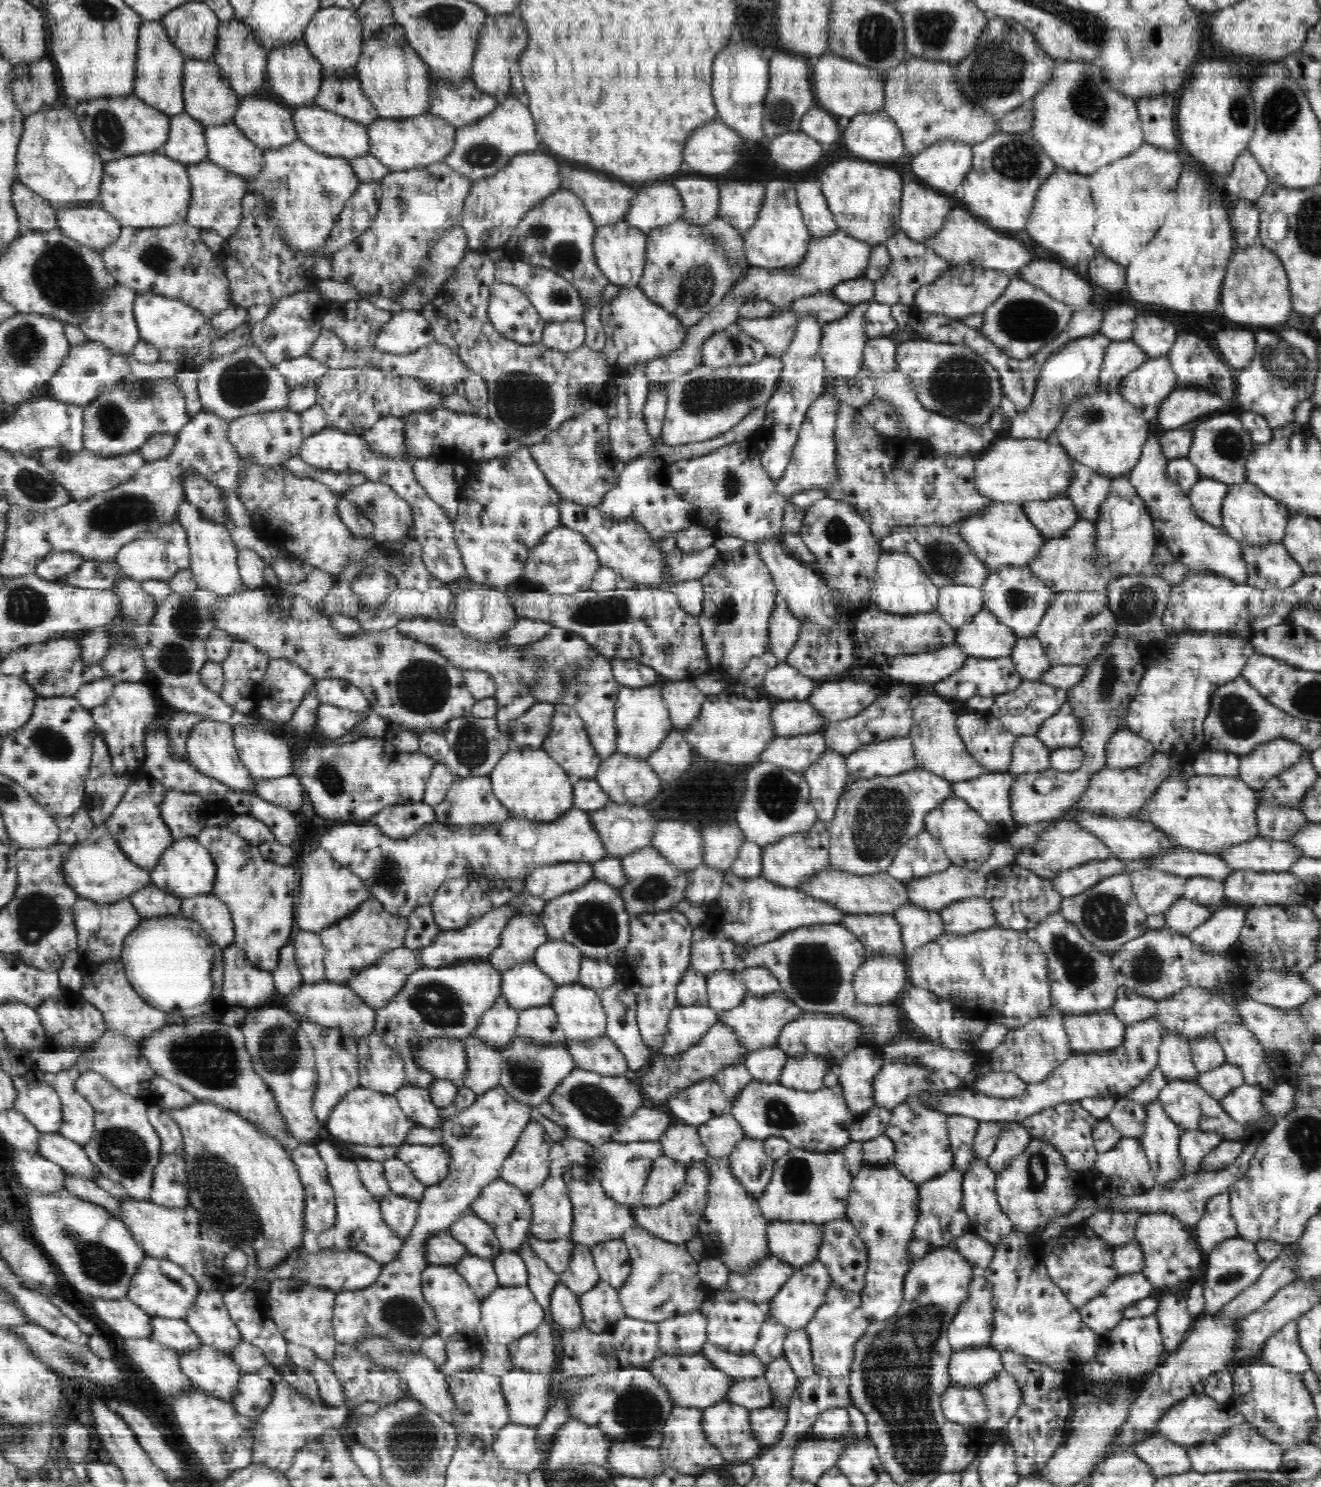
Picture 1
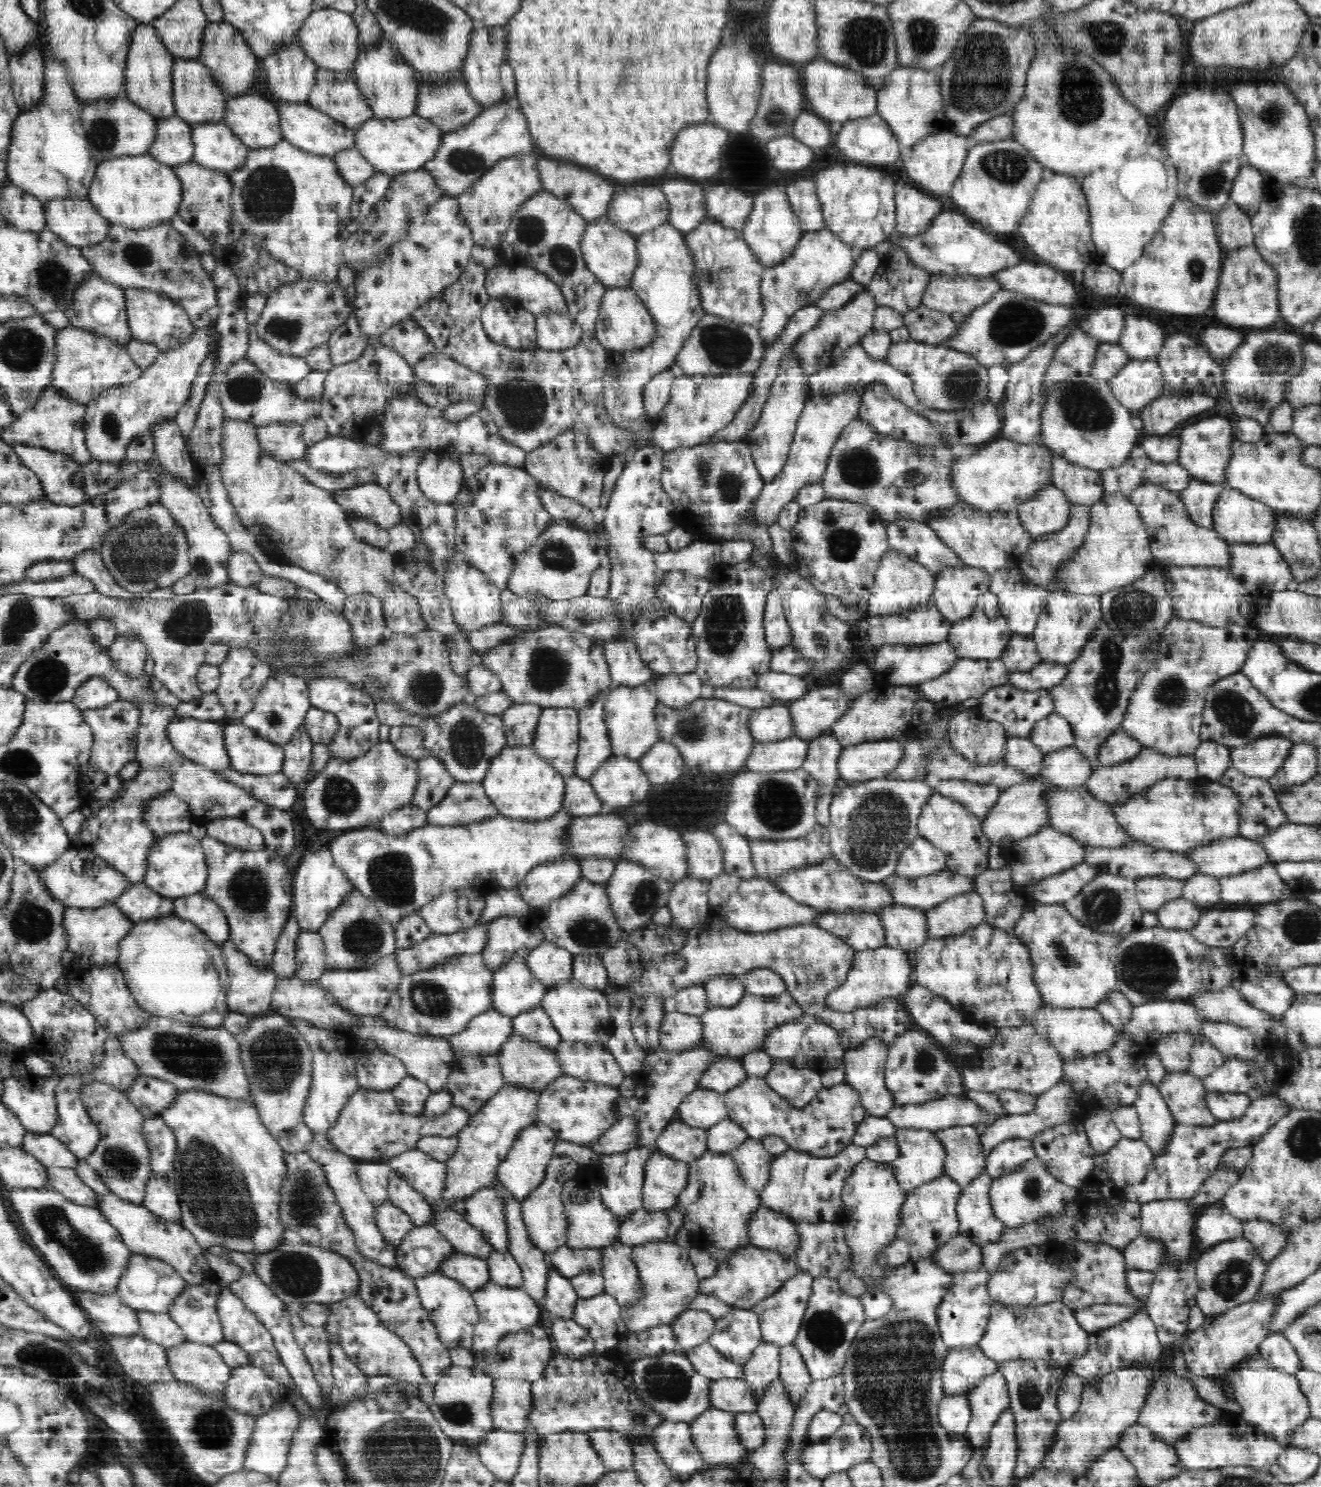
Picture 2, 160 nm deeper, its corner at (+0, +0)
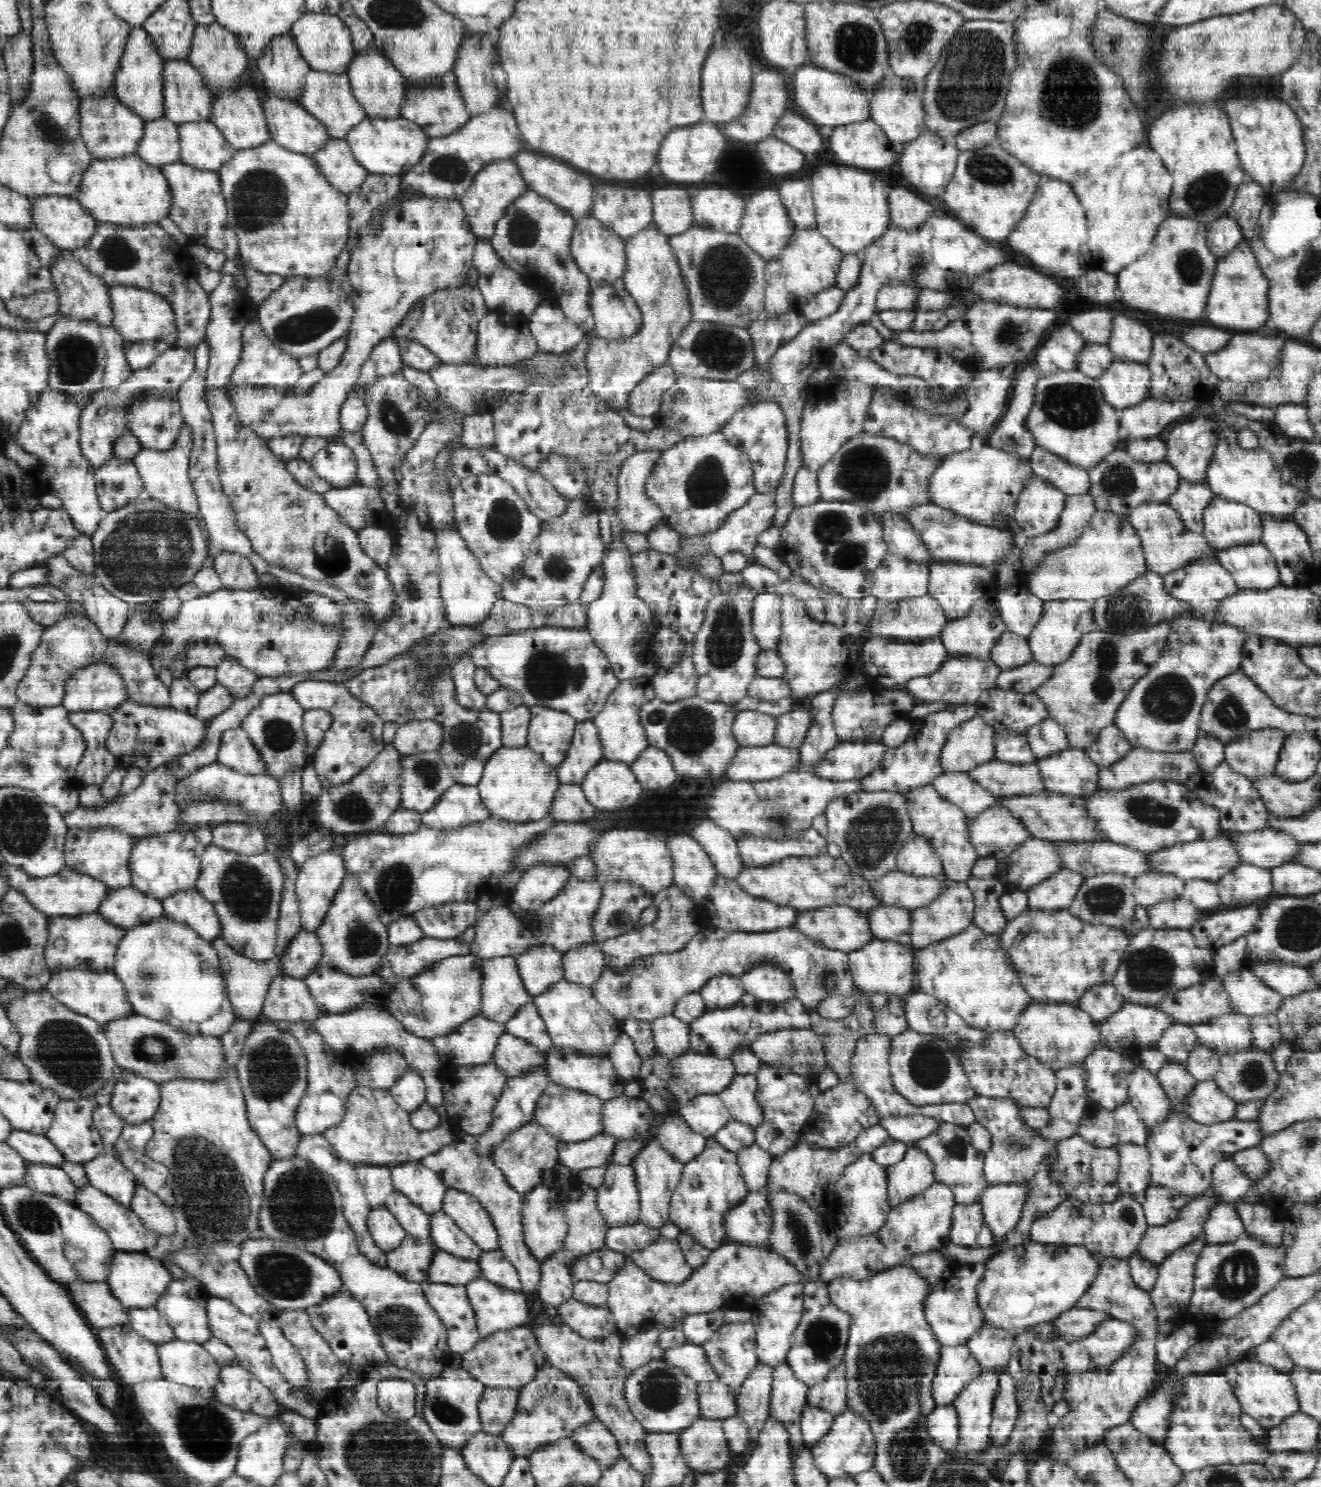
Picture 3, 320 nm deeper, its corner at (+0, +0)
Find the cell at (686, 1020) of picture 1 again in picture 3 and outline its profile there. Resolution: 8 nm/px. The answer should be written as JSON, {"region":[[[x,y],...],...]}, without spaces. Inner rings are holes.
{"region":[[[670,1014],[651,1021],[655,1048],[670,1061],[687,1053],[690,1046],[689,1023]]]}

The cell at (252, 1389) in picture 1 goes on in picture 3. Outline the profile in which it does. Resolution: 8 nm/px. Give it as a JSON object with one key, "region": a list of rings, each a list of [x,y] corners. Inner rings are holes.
{"region":[[[238,1362],[221,1367],[220,1382],[214,1386],[212,1393],[222,1404],[244,1412],[255,1412],[260,1416],[277,1418],[283,1411],[270,1389],[264,1386],[254,1374]]]}

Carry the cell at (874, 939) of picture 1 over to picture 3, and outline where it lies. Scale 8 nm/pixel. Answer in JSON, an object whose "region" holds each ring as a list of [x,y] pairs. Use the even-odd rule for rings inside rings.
{"region":[[[846,906],[799,911],[798,917],[792,925],[802,934],[808,936],[810,940],[813,940],[830,950],[840,950],[846,953],[862,949],[874,940],[874,936],[870,930],[868,914]]]}

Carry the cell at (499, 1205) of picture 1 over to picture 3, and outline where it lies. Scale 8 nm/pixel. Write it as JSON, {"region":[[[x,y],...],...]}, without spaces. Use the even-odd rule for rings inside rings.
{"region":[[[448,1189],[442,1199],[441,1211],[445,1212],[482,1251],[499,1249],[497,1228],[478,1199],[469,1192]]]}

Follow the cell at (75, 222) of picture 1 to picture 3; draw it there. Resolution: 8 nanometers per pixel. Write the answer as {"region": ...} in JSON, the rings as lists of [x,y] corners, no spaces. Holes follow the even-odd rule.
{"region":[[[42,195],[32,198],[32,201],[32,228],[38,229],[60,249],[73,251],[75,248],[86,246],[97,230],[98,220],[71,196]]]}

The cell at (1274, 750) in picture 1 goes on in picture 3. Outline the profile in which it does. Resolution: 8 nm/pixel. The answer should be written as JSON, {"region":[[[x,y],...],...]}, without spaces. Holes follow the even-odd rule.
{"region":[[[1275,729],[1250,731],[1224,745],[1225,762],[1234,772],[1252,781],[1275,774],[1285,735],[1284,731]]]}

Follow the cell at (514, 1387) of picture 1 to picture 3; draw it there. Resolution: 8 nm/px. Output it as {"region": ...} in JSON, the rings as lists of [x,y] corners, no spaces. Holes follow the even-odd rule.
{"region":[[[485,1388],[478,1405],[482,1431],[498,1435],[517,1414],[521,1388]]]}

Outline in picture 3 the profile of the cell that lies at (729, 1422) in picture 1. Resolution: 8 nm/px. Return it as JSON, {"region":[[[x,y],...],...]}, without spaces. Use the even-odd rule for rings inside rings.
{"region":[[[699,1417],[679,1433],[682,1456],[692,1471],[717,1471],[730,1462],[732,1452],[722,1423],[723,1419]]]}

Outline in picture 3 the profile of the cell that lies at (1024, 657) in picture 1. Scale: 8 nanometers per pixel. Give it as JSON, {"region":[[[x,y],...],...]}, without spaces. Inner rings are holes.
{"region":[[[1006,630],[992,647],[989,658],[1001,669],[1009,669],[1032,662],[1033,654],[1027,637]]]}

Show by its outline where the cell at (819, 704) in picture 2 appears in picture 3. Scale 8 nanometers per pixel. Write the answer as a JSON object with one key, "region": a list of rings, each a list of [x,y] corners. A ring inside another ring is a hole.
{"region":[[[803,707],[778,715],[773,743],[784,748],[799,749],[814,719],[813,712]]]}

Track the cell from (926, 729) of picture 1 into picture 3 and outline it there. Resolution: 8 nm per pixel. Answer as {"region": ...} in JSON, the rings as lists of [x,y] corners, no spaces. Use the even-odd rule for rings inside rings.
{"region":[[[993,759],[967,773],[996,798],[1029,796],[1045,790],[1037,763],[1012,764]]]}

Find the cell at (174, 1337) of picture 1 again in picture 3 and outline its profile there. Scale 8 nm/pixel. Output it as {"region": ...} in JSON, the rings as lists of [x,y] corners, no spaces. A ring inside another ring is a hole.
{"region":[[[155,1307],[129,1310],[129,1326],[140,1336],[152,1342],[165,1343],[175,1338],[167,1319]]]}

